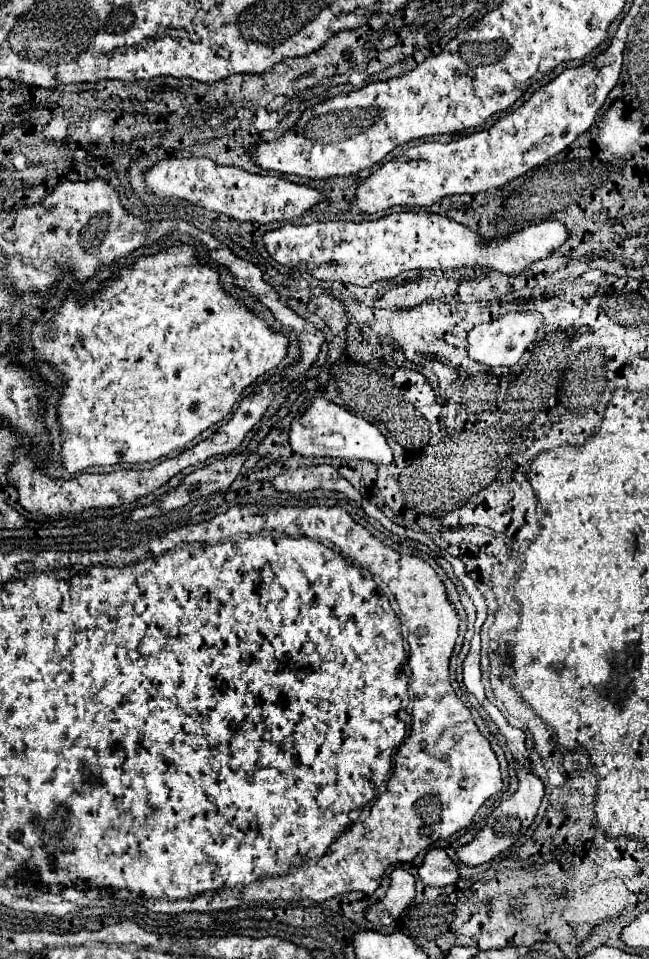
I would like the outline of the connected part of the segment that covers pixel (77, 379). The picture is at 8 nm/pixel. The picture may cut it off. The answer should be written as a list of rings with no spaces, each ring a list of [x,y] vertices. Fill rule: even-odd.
[[[188,245],[140,257],[130,271],[124,269],[118,279],[106,281],[88,303],[80,305],[68,297],[54,315],[50,329],[48,323],[34,323],[32,327],[36,353],[46,361],[52,361],[56,369],[64,373],[68,383],[58,403],[58,421],[62,425],[62,465],[70,473],[78,473],[94,465],[110,467],[154,459],[160,463],[172,451],[207,439],[231,419],[238,408],[236,401],[240,393],[250,383],[260,375],[263,376],[258,381],[265,381],[297,361],[300,343],[294,333],[290,333],[289,340],[288,346],[286,335],[268,329],[262,319],[226,295],[218,283],[218,273],[196,261],[194,249]],[[282,359],[278,369],[274,369]],[[214,423],[217,423],[217,430],[204,431]]]

